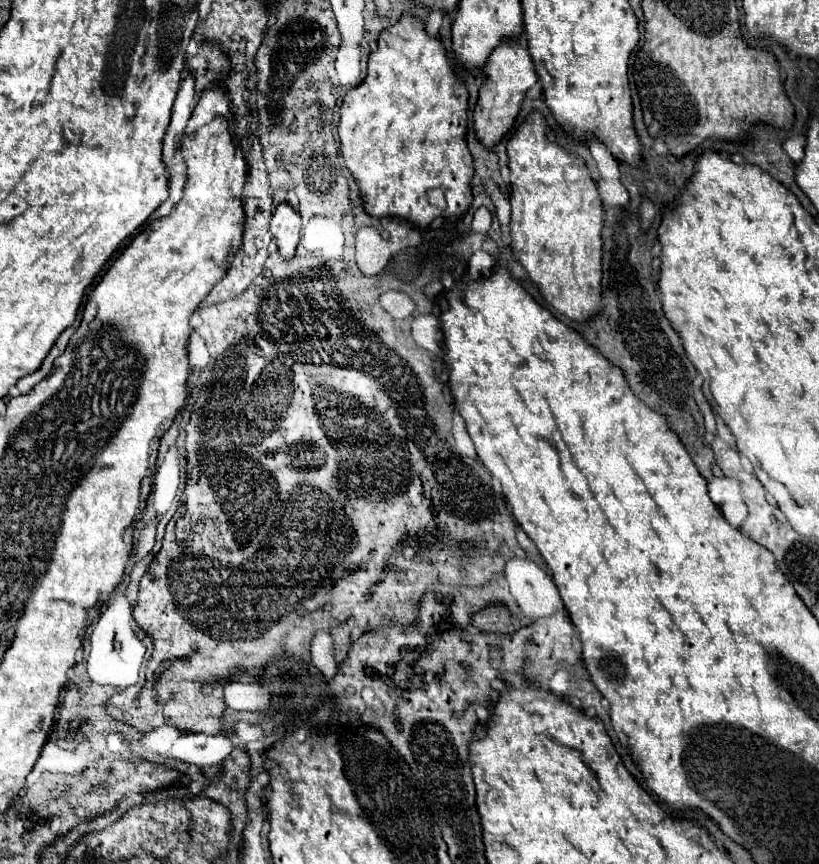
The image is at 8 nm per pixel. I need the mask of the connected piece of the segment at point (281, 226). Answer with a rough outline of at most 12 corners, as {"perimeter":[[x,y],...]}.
{"perimeter":[[280,204],[270,232],[286,262],[296,254],[302,218],[290,204]]}

